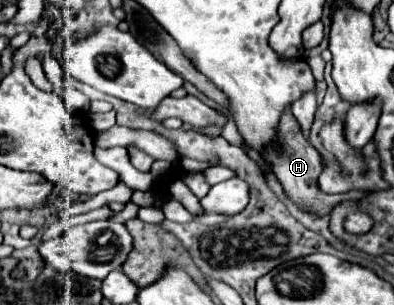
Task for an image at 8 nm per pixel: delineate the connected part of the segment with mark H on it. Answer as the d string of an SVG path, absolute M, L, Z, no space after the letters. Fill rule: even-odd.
M289 111L281 117L281 123L279 123L279 137L281 137L281 143L283 143L283 153L281 153L279 157L269 155L269 161L273 163L273 173L275 173L275 177L279 179L279 183L283 185L285 195L287 195L295 205L301 205L303 211L309 211L313 217L323 217L323 215L327 215L327 213L333 209L333 205L337 205L341 201L349 199L361 199L367 195L368 191L363 190L351 190L347 193L328 195L319 189L317 179L319 179L319 175L321 175L321 171L323 171L321 161L319 161L319 153L305 141L297 119L295 119Z

